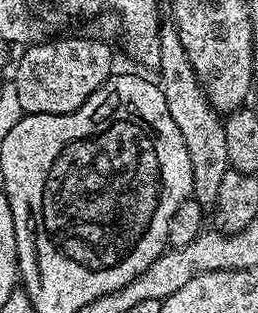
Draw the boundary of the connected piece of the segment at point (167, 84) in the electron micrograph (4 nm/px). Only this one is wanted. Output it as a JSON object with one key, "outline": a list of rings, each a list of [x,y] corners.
{"outline":[[[166,24],[159,29],[160,64],[156,68],[156,81],[162,87],[164,100],[168,104],[168,112],[176,128],[180,128],[180,136],[184,136],[184,148],[188,148],[188,160],[192,160],[192,197],[204,208],[213,207],[216,196],[220,192],[220,183],[229,172],[228,144],[222,127],[224,118],[212,108],[196,72],[192,68],[192,60],[188,60],[188,52],[184,52],[184,44],[180,44],[178,30],[173,24]]]}

